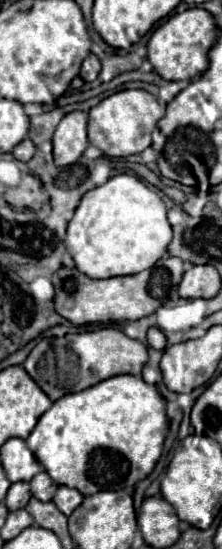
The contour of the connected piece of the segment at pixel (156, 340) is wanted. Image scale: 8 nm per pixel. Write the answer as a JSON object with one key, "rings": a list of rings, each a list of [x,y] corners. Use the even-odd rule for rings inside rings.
{"rings":[[[152,327],[152,329],[148,329],[148,343],[154,349],[164,349],[166,347],[166,335],[158,327]]]}

